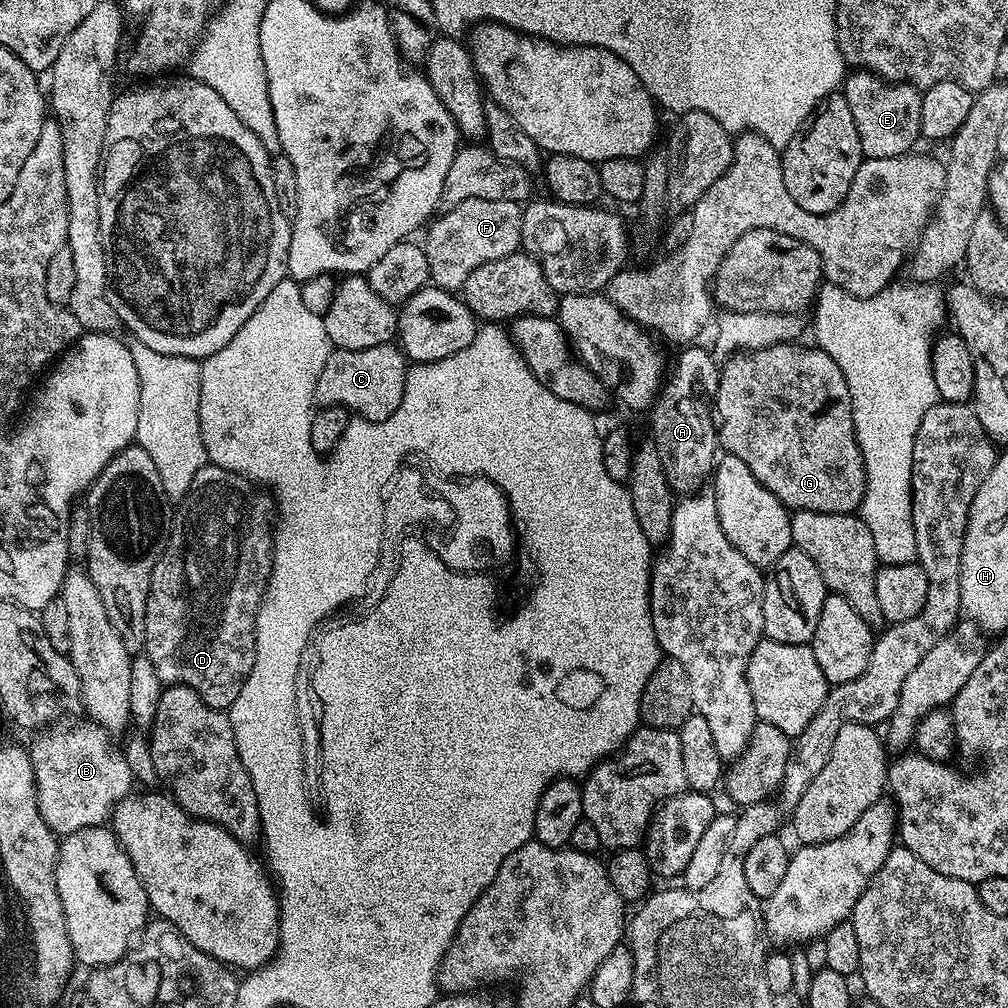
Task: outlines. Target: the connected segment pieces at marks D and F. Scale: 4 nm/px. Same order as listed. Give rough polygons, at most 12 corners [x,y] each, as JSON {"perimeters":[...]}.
{"perimeters":[[[194,474],[143,655],[227,710],[254,670],[274,500]],[[466,198],[427,225],[428,279],[447,292],[521,251],[523,207]]]}

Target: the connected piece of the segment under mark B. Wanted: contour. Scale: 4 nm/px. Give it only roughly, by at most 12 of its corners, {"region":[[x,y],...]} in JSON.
{"region":[[94,723],[30,744],[38,810],[63,838],[99,828],[133,791]]}

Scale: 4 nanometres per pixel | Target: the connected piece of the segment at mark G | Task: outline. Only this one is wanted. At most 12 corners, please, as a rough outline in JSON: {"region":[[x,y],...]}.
{"region":[[819,346],[723,361],[718,444],[785,508],[857,511],[852,399]]}

